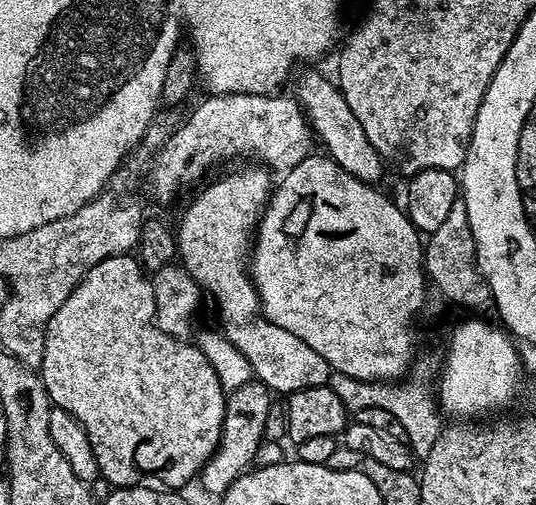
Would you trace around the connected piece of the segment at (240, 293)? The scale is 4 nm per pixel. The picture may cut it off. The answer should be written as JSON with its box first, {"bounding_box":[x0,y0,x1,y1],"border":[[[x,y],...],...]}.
{"bounding_box":[176,166,272,368],"border":[[[250,166],[254,167],[230,171],[215,183],[207,182],[201,188],[203,191],[187,205],[178,227],[176,223],[176,238],[177,258],[181,266],[186,268],[209,298],[210,295],[214,298],[218,306],[222,334],[232,341],[232,345],[236,345],[236,349],[240,349],[240,353],[244,353],[244,357],[248,357],[248,365],[257,368],[260,363],[258,326],[263,326],[264,319],[259,314],[258,290],[248,274],[248,260],[252,254],[252,236],[270,199],[272,175],[265,166]]]}

